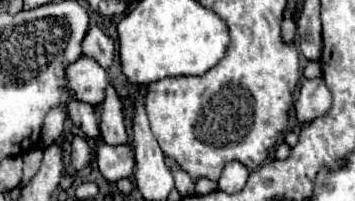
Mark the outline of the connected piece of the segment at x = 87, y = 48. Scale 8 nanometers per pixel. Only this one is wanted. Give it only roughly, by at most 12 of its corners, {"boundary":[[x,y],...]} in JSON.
{"boundary":[[99,27],[83,37],[83,55],[113,61],[115,43]]}

